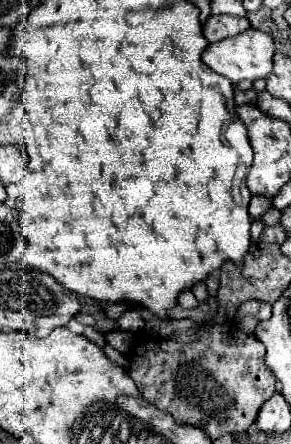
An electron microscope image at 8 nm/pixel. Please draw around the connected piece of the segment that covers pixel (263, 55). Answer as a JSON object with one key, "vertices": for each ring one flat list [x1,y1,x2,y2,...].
{"vertices":[[251,27,251,29,243,31,237,37,223,39,223,43,211,43,207,47,207,51,203,51,203,61,213,71,217,71,219,75,231,79,233,83,239,83,243,79,257,81,257,79,267,79,267,75,271,73,271,69,273,69,273,53,275,53,273,37,269,33,257,31,257,29]]}

